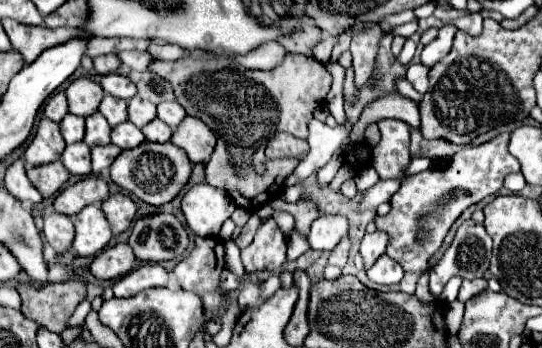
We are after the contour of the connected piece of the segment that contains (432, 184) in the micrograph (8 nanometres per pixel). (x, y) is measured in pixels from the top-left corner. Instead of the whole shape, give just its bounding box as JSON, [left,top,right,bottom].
[374,132,518,304]

